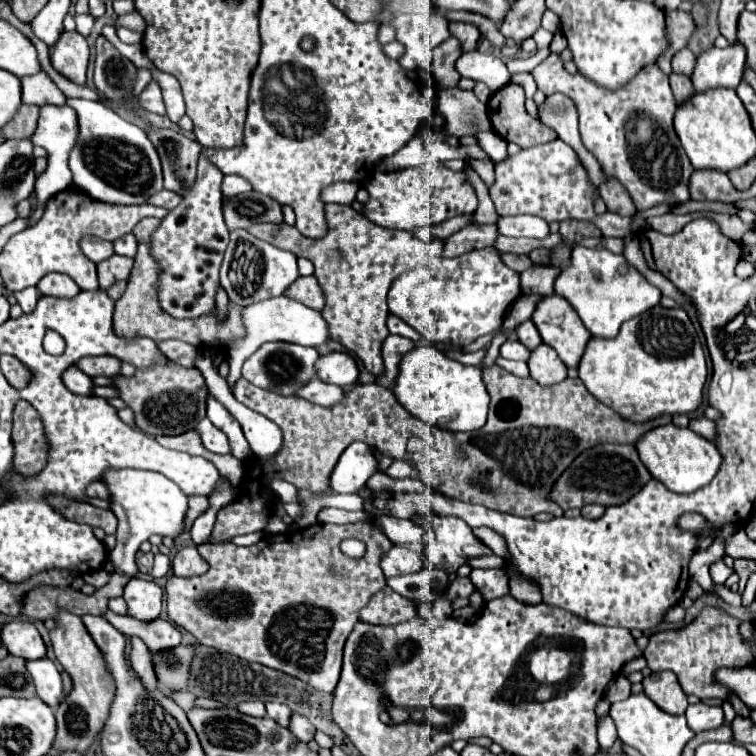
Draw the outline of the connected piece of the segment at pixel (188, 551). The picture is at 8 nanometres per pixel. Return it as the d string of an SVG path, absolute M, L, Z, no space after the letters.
M185 547L181 549L173 559L173 571L181 577L201 575L207 571L207 561L199 555L197 547Z

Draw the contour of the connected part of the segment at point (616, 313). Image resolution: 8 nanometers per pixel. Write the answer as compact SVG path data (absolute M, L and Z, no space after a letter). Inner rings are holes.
M583 245L571 251L569 265L561 269L555 279L555 293L567 299L587 331L595 337L615 337L623 321L645 313L661 299L661 291L631 267L623 255L615 255L607 249L587 249Z

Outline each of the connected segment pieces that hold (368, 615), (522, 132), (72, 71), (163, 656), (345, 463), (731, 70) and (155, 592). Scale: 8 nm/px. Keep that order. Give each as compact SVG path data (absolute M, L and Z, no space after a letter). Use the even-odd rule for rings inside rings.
M391 587L375 593L369 603L361 609L359 621L369 625L397 625L417 615L417 607L411 599L395 593Z
M505 85L489 97L487 113L495 133L499 133L505 141L519 145L521 149L529 149L541 143L549 143L557 139L553 129L535 121L525 109L525 93L519 85Z
M63 31L51 53L53 67L77 85L85 85L85 71L89 63L89 45L77 31Z
M183 645L153 655L155 673L157 673L159 681L161 681L163 693L169 695L171 691L187 689L191 657L193 657L193 649L183 647Z
M355 441L339 457L329 477L329 485L335 493L357 493L361 487L367 485L367 479L375 471L377 471L377 459L371 447Z
M741 43L727 49L711 47L697 57L697 65L691 73L691 83L697 93L713 87L735 89L741 83L745 67L745 47Z
M131 579L125 587L123 599L127 603L127 615L139 621L153 621L163 607L163 589L153 581Z

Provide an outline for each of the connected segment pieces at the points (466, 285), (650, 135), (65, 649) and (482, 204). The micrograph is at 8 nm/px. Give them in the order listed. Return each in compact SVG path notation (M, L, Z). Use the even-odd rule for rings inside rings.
M485 247L479 251L469 251L455 259L437 257L429 265L407 271L401 277L397 277L397 281L389 289L389 313L403 319L417 333L421 333L429 343L445 343L453 347L465 347L473 343L475 339L497 331L502 325L503 332L492 339L491 346L483 360L483 367L490 367L497 363L499 367L503 367L505 371L517 377L529 377L527 363L507 361L503 357L498 357L499 348L507 340L507 334L513 331L519 323L531 319L533 309L537 301L541 299L541 295L519 297L519 293L521 293L519 273L511 271L499 259L499 251L495 247ZM511 303L513 307L509 311ZM487 357L493 359L493 363L485 363Z
M551 53L531 71L531 75L545 95L559 91L575 101L583 145L597 157L607 175L617 177L625 185L637 211L647 211L659 203L679 205L689 201L687 183L693 165L681 149L679 137L673 129L677 103L669 79L655 63L645 65L629 85L623 85L617 91L601 89L601 85L593 85L593 81L581 77L581 73L567 73L559 53Z
M59 611L55 617L55 629L49 631L51 645L55 651L57 661L63 665L63 669L71 675L73 679L73 689L67 695L67 699L57 707L55 719L57 719L57 739L49 755L61 753L75 749L81 755L89 749L89 745L95 741L95 735L103 729L107 717L109 717L109 705L113 701L113 679L105 671L103 655L89 637L83 621L69 613L69 611Z
M465 163L465 171L469 173L469 179L471 179L471 183L475 185L475 189L479 193L479 207L473 213L471 225L489 225L489 223L495 223L499 219L499 215L497 215L497 211L493 207L493 201L487 195L487 185L479 179L479 175L473 169L469 169L467 163Z

